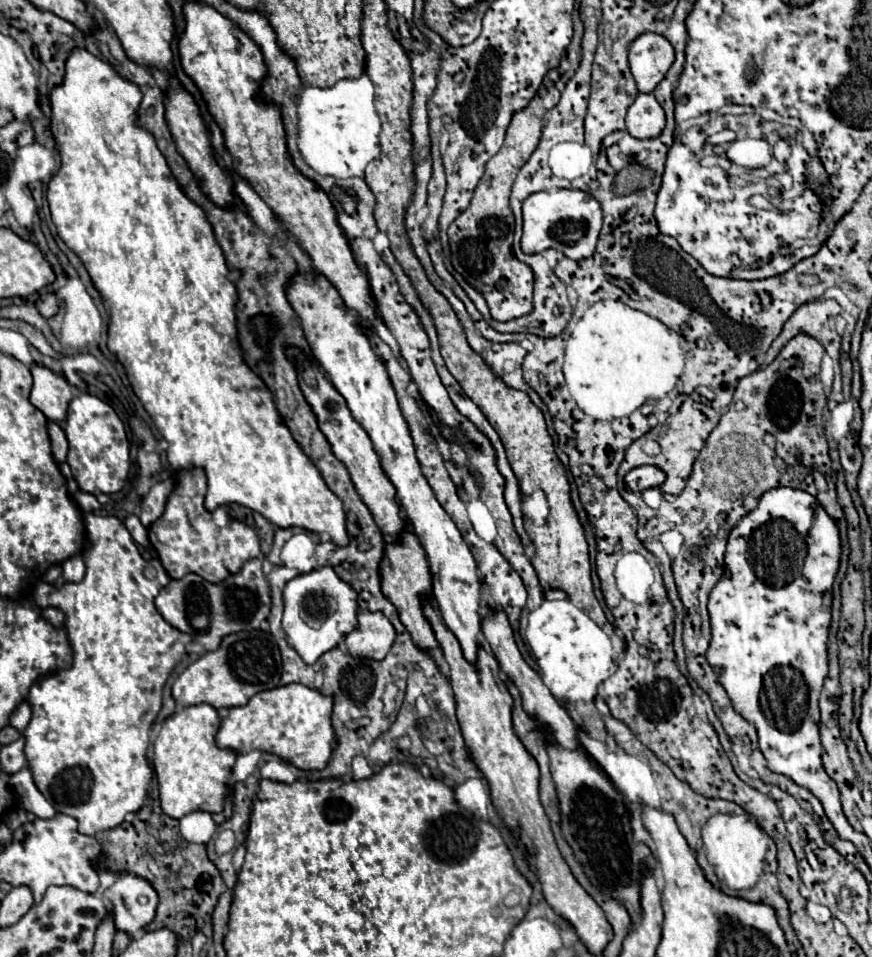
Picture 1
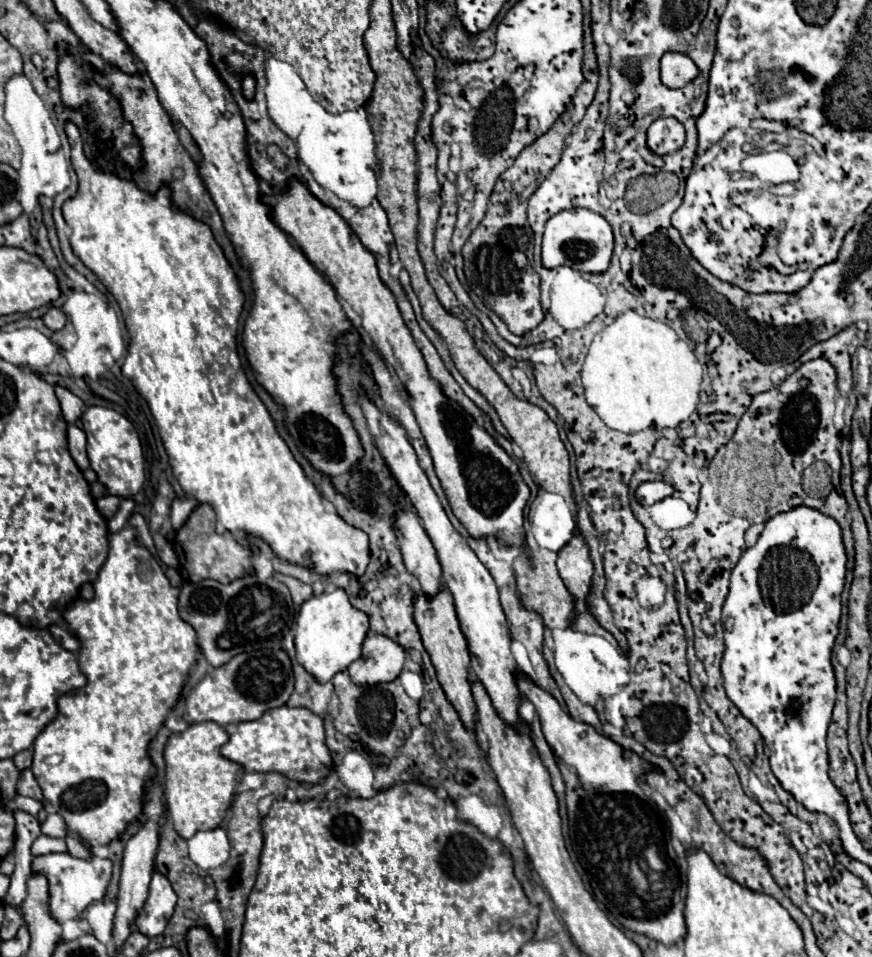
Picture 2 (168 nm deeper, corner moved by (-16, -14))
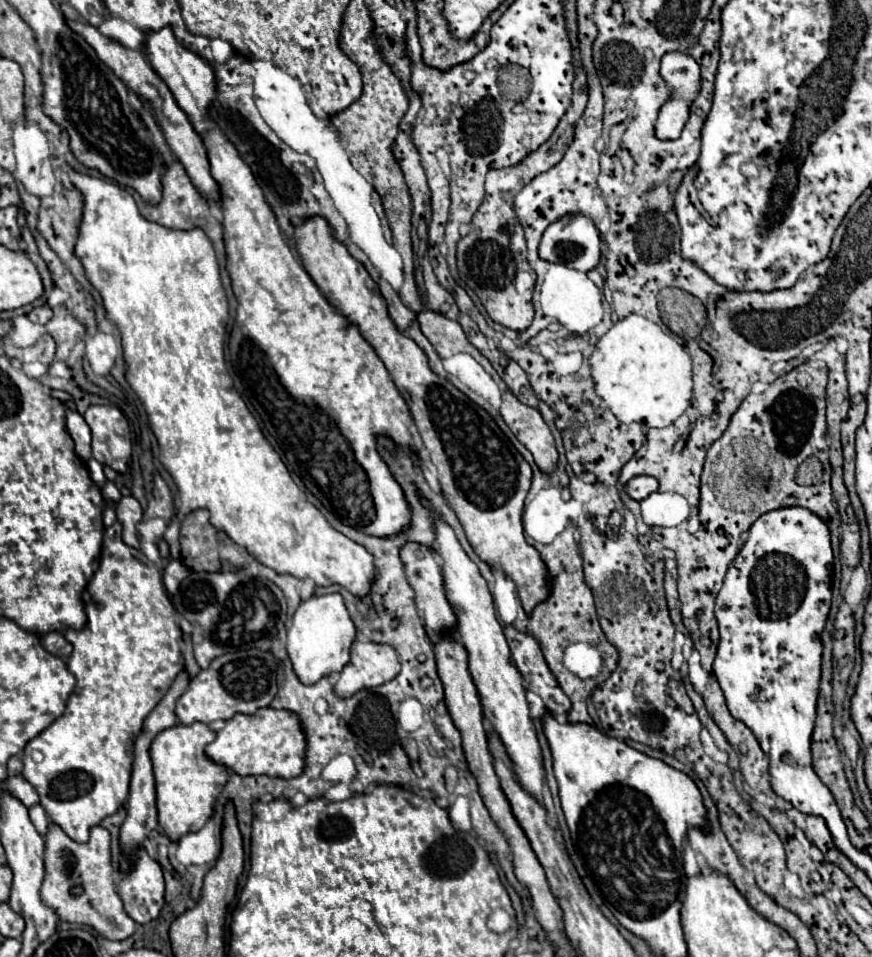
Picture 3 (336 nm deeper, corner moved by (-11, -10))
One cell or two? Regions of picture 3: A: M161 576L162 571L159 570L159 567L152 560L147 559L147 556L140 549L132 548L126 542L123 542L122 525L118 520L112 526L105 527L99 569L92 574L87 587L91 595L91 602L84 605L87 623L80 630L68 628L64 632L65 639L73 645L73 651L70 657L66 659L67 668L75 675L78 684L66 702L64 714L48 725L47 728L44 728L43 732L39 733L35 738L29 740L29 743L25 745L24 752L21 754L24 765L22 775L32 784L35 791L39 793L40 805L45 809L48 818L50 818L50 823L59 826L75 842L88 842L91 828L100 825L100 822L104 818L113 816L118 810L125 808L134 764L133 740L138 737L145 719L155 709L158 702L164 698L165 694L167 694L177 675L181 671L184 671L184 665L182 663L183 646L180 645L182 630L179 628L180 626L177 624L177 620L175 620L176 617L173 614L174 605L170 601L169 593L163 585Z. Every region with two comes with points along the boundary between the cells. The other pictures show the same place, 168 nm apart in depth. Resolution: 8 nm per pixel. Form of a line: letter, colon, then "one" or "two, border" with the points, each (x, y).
A: one

